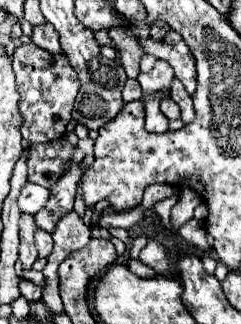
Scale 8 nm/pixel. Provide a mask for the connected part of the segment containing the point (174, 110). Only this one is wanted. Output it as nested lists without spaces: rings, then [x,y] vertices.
[[[164,98],[164,100],[162,100],[162,104],[160,104],[160,108],[162,108],[162,112],[164,112],[170,120],[180,118],[180,106],[178,106],[172,98]]]

